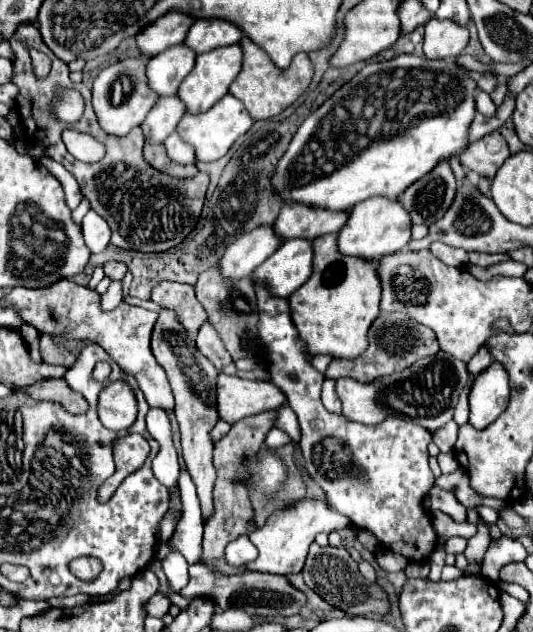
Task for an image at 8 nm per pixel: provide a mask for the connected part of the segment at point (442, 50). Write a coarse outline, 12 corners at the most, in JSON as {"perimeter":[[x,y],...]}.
{"perimeter":[[451,19],[425,23],[425,57],[457,57],[469,43],[469,29]]}

